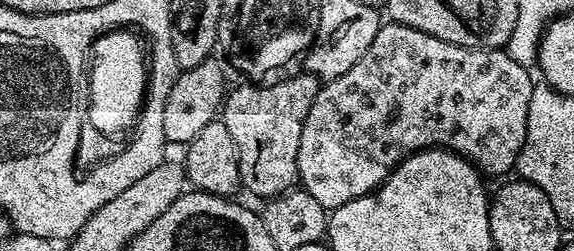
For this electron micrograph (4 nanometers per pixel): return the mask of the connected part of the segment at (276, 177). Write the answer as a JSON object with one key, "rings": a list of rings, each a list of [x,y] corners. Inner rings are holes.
{"rings":[[[306,70],[300,72],[300,76],[276,84],[243,82],[247,84],[232,87],[223,101],[221,118],[229,126],[233,142],[237,142],[239,183],[255,196],[281,196],[299,184],[297,150],[301,146],[301,130],[305,118],[309,118],[309,106],[321,87],[319,77]]]}

